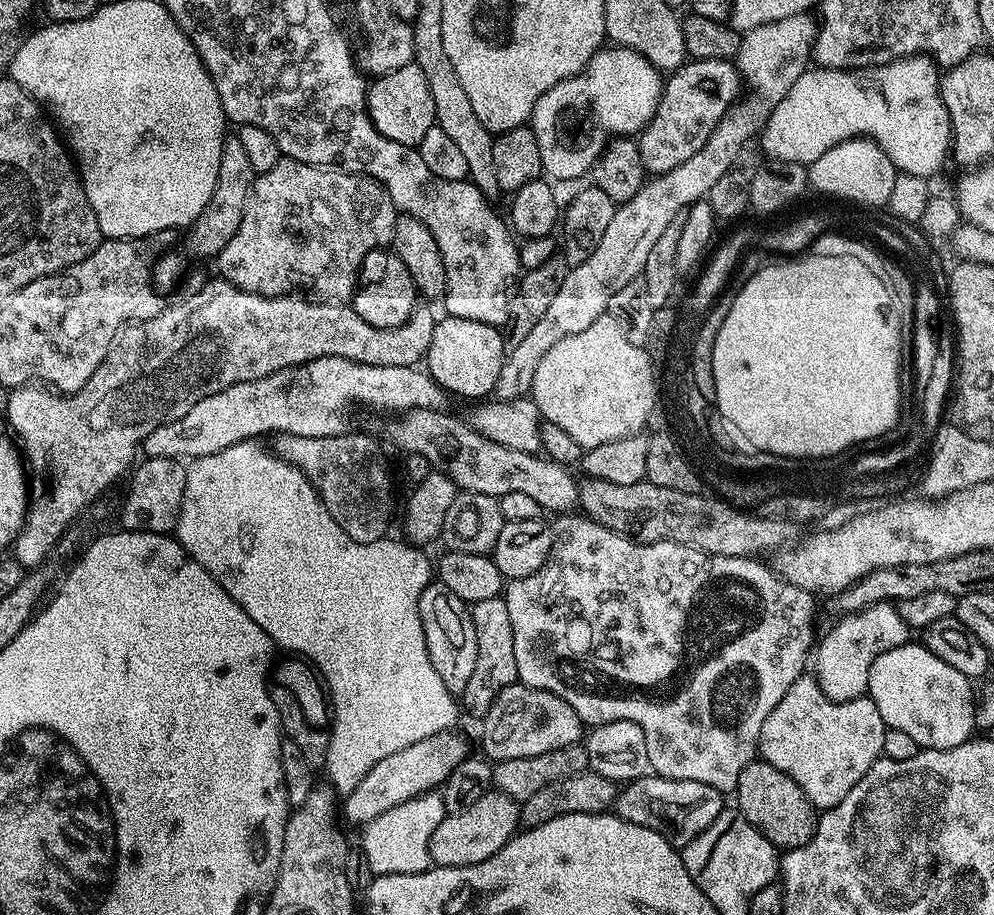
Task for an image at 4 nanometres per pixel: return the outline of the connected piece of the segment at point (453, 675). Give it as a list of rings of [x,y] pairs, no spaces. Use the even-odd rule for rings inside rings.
[[[433,582],[422,592],[419,599],[419,616],[426,638],[427,653],[438,676],[442,678],[448,693],[462,696],[474,674],[478,658],[477,634],[474,632],[471,611],[464,600],[458,598],[444,584]]]

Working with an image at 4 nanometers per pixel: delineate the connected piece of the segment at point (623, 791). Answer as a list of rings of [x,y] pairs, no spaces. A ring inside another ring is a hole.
[[[645,774],[625,783],[617,791],[614,812],[626,822],[634,822],[638,826],[661,832],[671,844],[683,846],[702,834],[702,830],[706,830],[710,822],[714,822],[714,818],[725,811],[724,800],[725,793],[714,786],[706,786],[706,782],[667,780],[664,776]]]

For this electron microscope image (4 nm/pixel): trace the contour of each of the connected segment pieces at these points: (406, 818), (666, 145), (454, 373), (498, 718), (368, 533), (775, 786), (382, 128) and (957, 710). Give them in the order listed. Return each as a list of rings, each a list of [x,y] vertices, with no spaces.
[[[433,790],[410,798],[394,806],[394,810],[386,810],[386,814],[378,814],[378,818],[363,825],[362,847],[372,873],[376,876],[389,876],[428,871],[432,864],[430,838],[434,838],[434,830],[438,830],[438,822],[442,822],[445,814],[443,795]]]
[[[689,59],[663,81],[660,89],[660,101],[652,121],[639,133],[640,157],[644,163],[644,171],[648,174],[659,174],[674,170],[674,166],[682,166],[686,158],[698,154],[702,146],[714,134],[714,130],[729,109],[737,103],[736,95],[742,89],[742,77],[735,63],[731,60],[693,60]]]
[[[445,315],[437,319],[434,326],[434,338],[430,338],[426,357],[426,371],[445,393],[452,395],[453,392],[456,396],[476,400],[487,392],[488,395],[495,393],[498,374],[502,374],[505,359],[506,340],[497,325]]]
[[[519,682],[498,694],[490,710],[482,717],[482,724],[482,752],[492,762],[506,758],[530,758],[546,754],[546,750],[581,743],[582,740],[581,718],[565,700],[541,688],[531,688]]]
[[[347,431],[342,436],[275,437],[275,451],[287,459],[316,487],[324,499],[324,510],[354,542],[369,544],[385,539],[388,523],[392,520],[392,476],[384,465],[380,448],[368,436],[354,436]]]
[[[762,759],[751,760],[738,774],[734,789],[735,807],[778,850],[802,846],[816,832],[818,809],[802,794],[802,786],[794,782],[778,766]]]
[[[414,62],[387,72],[385,76],[375,77],[367,85],[366,103],[372,125],[394,142],[419,146],[422,138],[426,138],[426,130],[430,130],[436,122],[434,98],[430,95],[426,74],[422,74],[422,70]]]
[[[909,642],[886,650],[876,657],[874,666],[870,666],[867,695],[874,702],[874,706],[878,706],[878,714],[884,719],[887,727],[910,734],[910,738],[914,738],[914,742],[918,742],[921,749],[946,750],[962,746],[973,739],[976,728],[976,704],[974,692],[972,696],[972,684],[973,681],[958,670],[954,670],[954,666],[946,666],[942,658],[930,654],[930,650],[925,648],[923,643]]]

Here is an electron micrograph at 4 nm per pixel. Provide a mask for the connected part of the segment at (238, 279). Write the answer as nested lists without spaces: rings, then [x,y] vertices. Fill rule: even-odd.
[[[281,158],[274,170],[266,170],[259,173],[253,179],[252,192],[248,195],[248,205],[242,214],[242,222],[238,231],[230,242],[222,249],[218,257],[220,263],[219,275],[229,280],[234,286],[238,286],[247,292],[253,292],[259,296],[290,296],[293,294],[307,294],[321,302],[348,302],[351,301],[357,287],[358,277],[361,275],[360,267],[366,258],[366,254],[373,252],[375,248],[384,248],[391,245],[394,226],[398,213],[392,204],[392,199],[387,190],[377,180],[372,180],[363,174],[346,172],[335,166],[321,166],[318,164],[307,164],[301,160],[289,160]]]

